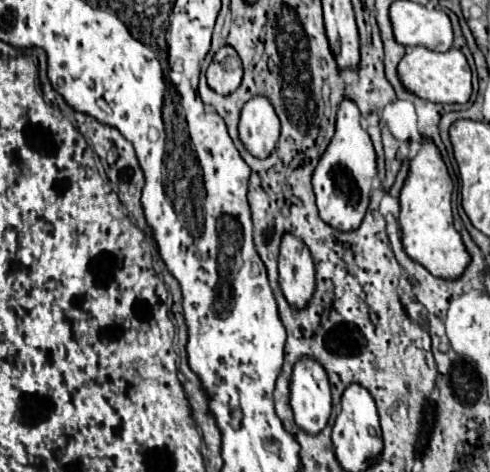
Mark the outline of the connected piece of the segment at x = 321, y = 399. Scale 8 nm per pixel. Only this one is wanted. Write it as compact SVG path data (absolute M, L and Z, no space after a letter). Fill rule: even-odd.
M304 357L296 363L290 383L290 397L294 421L304 433L316 435L326 427L332 409L330 383L318 361Z

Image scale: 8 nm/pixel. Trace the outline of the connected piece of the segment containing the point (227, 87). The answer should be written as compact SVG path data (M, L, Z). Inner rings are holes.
M224 45L216 51L208 71L206 79L212 91L218 95L230 95L232 91L238 89L242 81L242 61L238 59L238 53L230 47Z

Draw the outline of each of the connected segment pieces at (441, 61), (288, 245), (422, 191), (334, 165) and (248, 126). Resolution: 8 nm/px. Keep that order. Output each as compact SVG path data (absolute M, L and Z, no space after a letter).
M426 47L408 49L398 63L398 77L406 91L432 103L466 103L472 95L472 71L458 49L450 49L446 53L436 53Z
M286 233L280 245L280 261L278 261L278 283L280 289L294 309L302 309L314 295L316 281L314 281L314 263L310 257L308 247L296 239L294 235Z
M424 139L418 155L410 159L410 173L400 193L398 223L404 231L402 245L404 251L410 255L410 259L420 263L434 277L442 277L442 279L458 279L470 263L470 253L466 251L460 233L454 229L452 203L450 203L452 189L454 185L442 161L440 151L434 147L432 141Z
M346 99L338 109L336 133L326 151L322 153L322 159L318 161L312 175L312 191L316 197L320 219L336 231L356 231L368 211L372 179L376 177L376 173L376 153L368 133L360 127L360 111L352 101Z
M254 97L244 105L238 133L250 155L264 159L274 151L280 137L280 121L266 97Z

